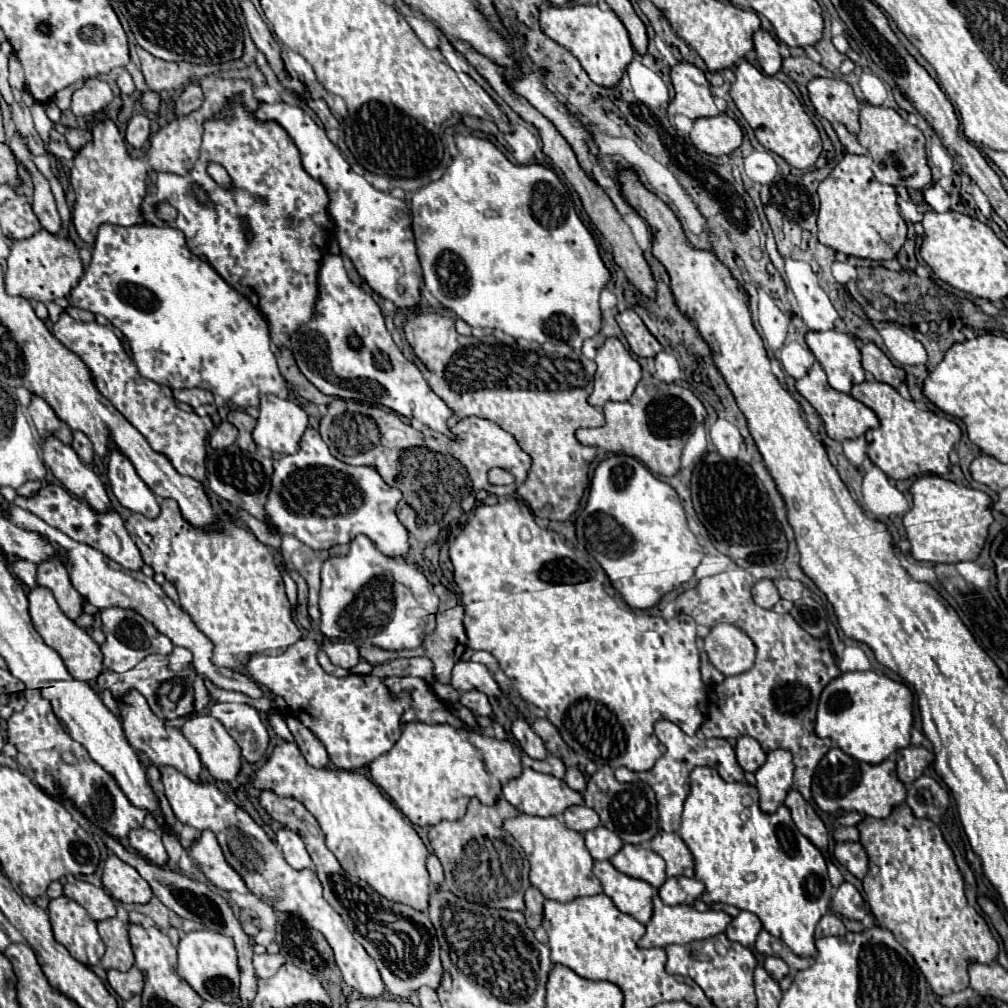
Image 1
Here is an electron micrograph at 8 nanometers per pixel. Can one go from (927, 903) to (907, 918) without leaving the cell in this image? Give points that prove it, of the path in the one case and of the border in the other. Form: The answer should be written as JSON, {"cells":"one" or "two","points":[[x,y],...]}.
{"cells":"one","points":[[912,914]]}

